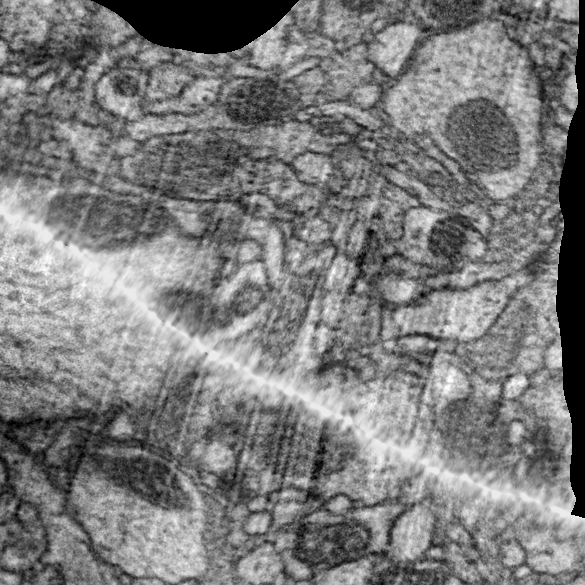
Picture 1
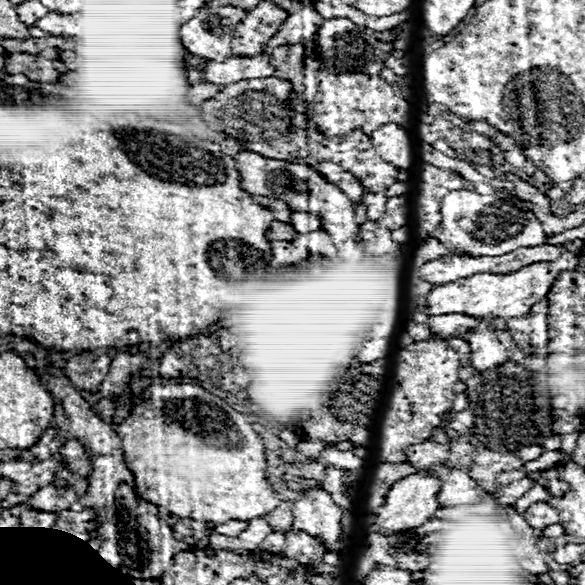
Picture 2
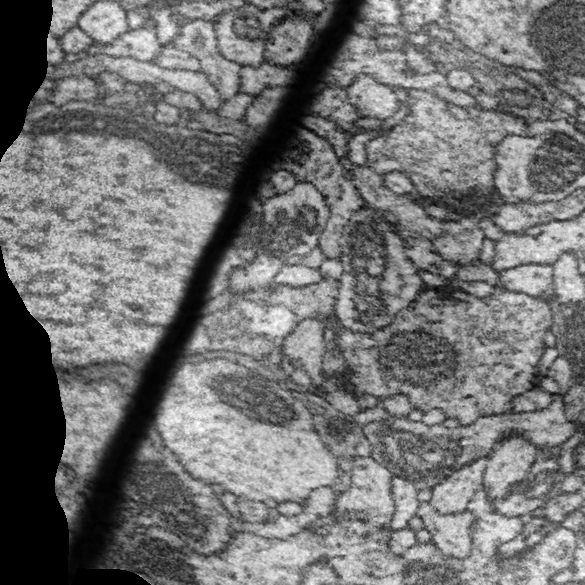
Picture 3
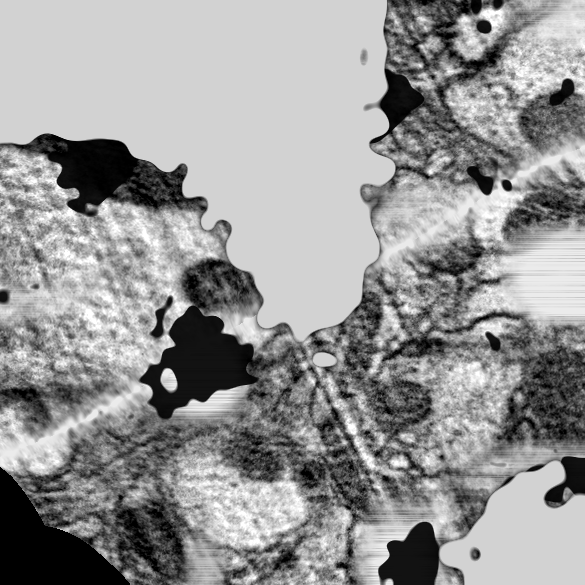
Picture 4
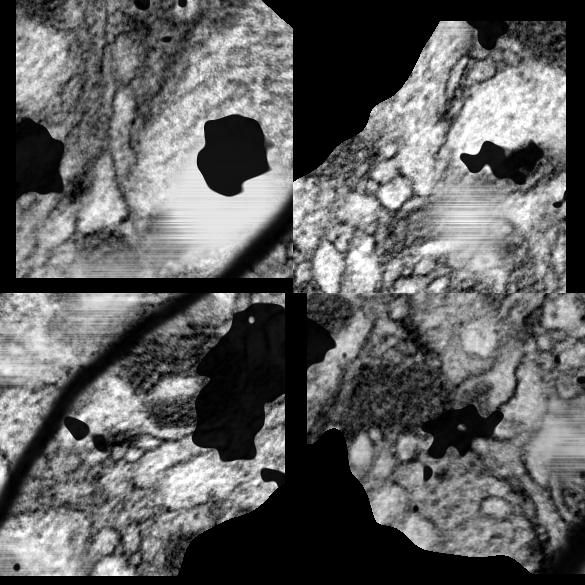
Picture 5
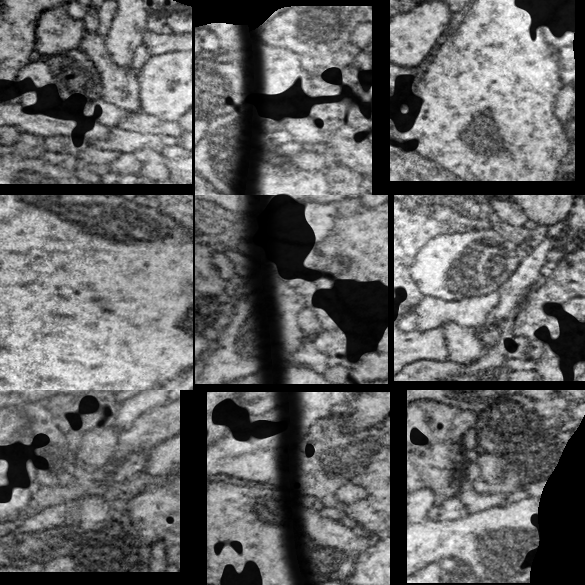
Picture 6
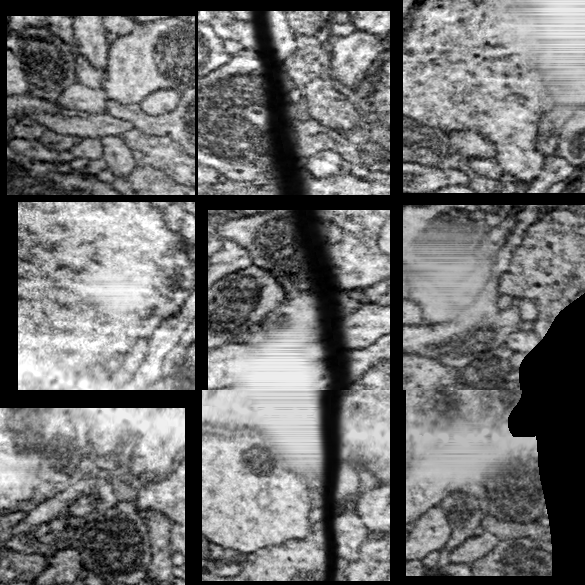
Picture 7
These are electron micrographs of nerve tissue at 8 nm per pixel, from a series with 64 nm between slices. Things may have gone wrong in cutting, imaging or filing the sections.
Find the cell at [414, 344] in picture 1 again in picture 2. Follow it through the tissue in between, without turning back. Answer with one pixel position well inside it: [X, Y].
[447, 327]

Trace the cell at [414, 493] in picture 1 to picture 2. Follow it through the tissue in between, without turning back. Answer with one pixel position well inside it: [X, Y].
[427, 454]

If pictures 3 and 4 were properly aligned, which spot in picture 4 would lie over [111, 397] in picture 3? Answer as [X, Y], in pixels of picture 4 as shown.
[16, 419]

